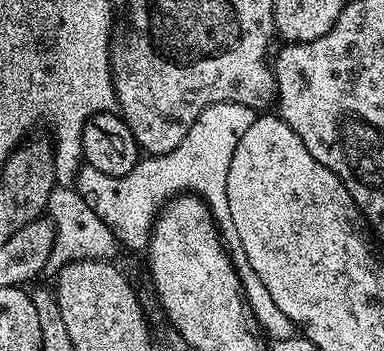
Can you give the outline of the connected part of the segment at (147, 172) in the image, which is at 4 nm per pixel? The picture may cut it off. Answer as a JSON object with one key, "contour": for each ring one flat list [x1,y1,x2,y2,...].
{"contour":[[214,103,213,106,209,106,205,109,205,111,202,112,201,117,197,118,197,122,193,124,189,128,189,132,185,134,185,137,182,138,180,145,175,146,173,151,168,152,167,154,163,155,148,155,145,157,142,157,138,163,135,164,133,170,129,172,129,174,125,175,107,175,103,174,101,170,97,170,93,167,89,167,86,164,82,165,80,167,80,170,78,174,75,176,75,182,74,182,74,189,79,193,81,198,85,200,85,202,88,204,92,210,94,210,95,213,99,215,99,218,109,226,110,230,112,230,113,234,116,236,117,241,120,243,122,247,127,247,131,250,139,250,139,252,144,251,147,247,147,244,151,238,151,231,154,228,154,222,155,217,159,215,159,213,162,211,162,208,167,203,168,200,174,199,176,195,180,194,192,194,197,195,200,197,200,199,203,201,203,203,207,206,207,208,210,210,212,214,212,220,214,220,217,229,219,230,219,235,221,241,223,241,223,245,225,249,228,252,228,255,231,257,231,260,234,262,235,270,239,275,239,280,242,282,244,286,244,295,248,304,248,307,251,308,255,304,259,304,259,300,272,300,271,304,274,303,273,298,271,297,269,290,266,289,265,284,261,282,261,278,258,277,257,272,253,270,253,266,249,265,248,255,244,252,244,244,241,242,241,236,237,232,237,226,233,223,233,216,229,211,229,202,228,202,228,176,229,176,229,165,233,160,233,153,235,149,237,148,237,142,241,140,241,137,247,130,249,130,249,126,252,125,252,123,255,120,256,117,256,111,254,109,251,109,244,104,241,103]]}

